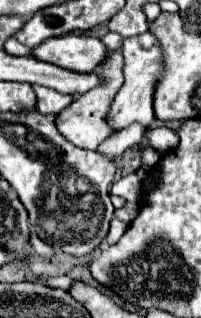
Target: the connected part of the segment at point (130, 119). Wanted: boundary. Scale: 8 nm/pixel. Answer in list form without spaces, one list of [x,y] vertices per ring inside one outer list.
[[[143,33],[135,37],[127,37],[123,43],[123,57],[125,57],[125,83],[119,89],[117,97],[113,99],[111,113],[109,113],[109,123],[113,129],[121,131],[131,123],[143,123],[143,125],[153,125],[155,113],[153,113],[153,91],[163,75],[163,53],[157,37],[153,33]]]

